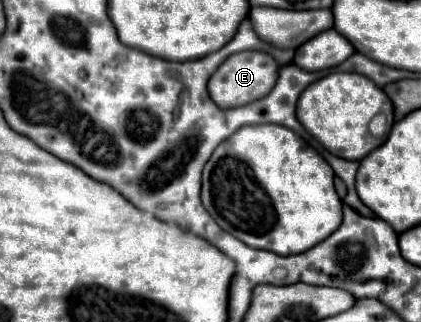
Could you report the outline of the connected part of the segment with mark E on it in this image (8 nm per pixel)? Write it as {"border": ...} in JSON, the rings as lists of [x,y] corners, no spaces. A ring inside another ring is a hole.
{"border":[[[237,52],[231,54],[209,78],[209,96],[219,108],[235,108],[249,104],[251,100],[267,96],[267,92],[275,86],[275,76],[277,76],[277,62],[265,54],[265,52]]]}

